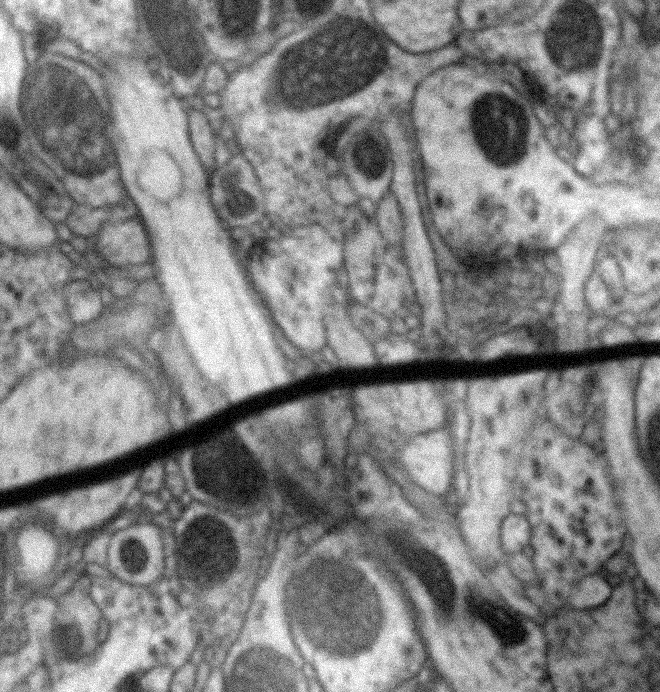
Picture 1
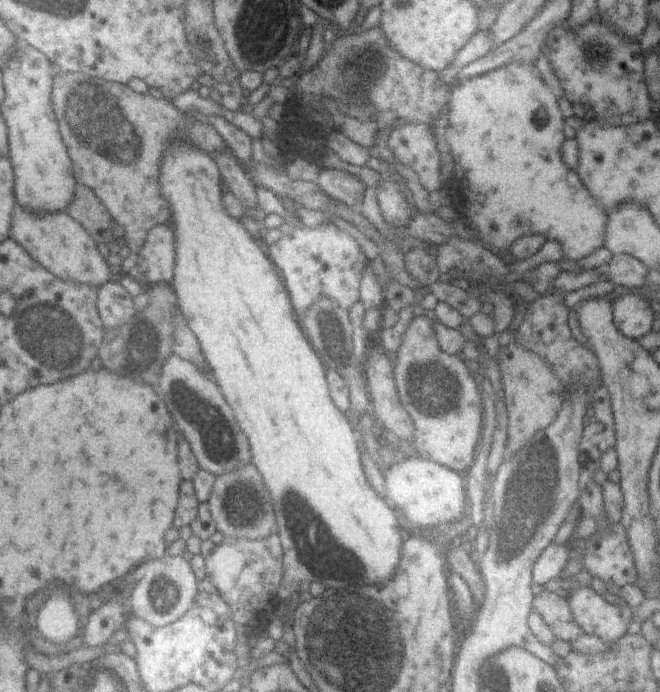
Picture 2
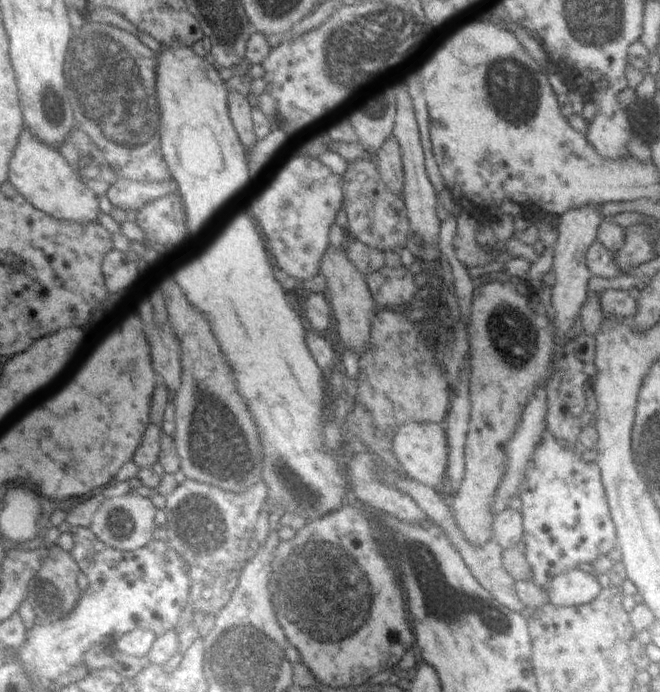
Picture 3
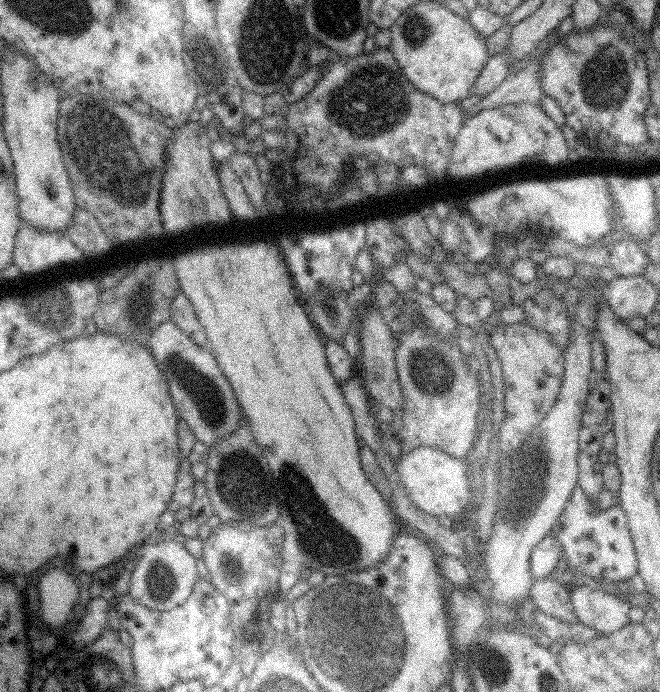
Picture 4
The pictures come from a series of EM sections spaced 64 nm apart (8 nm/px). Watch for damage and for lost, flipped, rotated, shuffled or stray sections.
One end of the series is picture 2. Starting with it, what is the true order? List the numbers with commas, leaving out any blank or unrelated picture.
2, 4, 3, 1

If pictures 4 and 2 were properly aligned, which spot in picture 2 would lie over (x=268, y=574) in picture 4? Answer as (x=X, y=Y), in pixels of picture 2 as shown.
(x=270, y=586)

